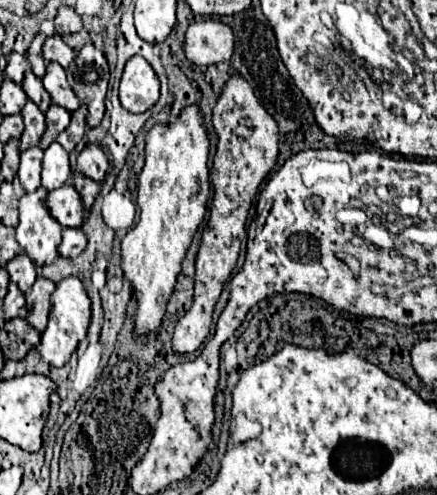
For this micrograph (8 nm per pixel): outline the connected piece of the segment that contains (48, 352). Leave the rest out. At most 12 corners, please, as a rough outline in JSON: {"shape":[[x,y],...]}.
{"shape":[[77,277],[51,295],[45,363],[63,367],[85,339],[91,301]]}

